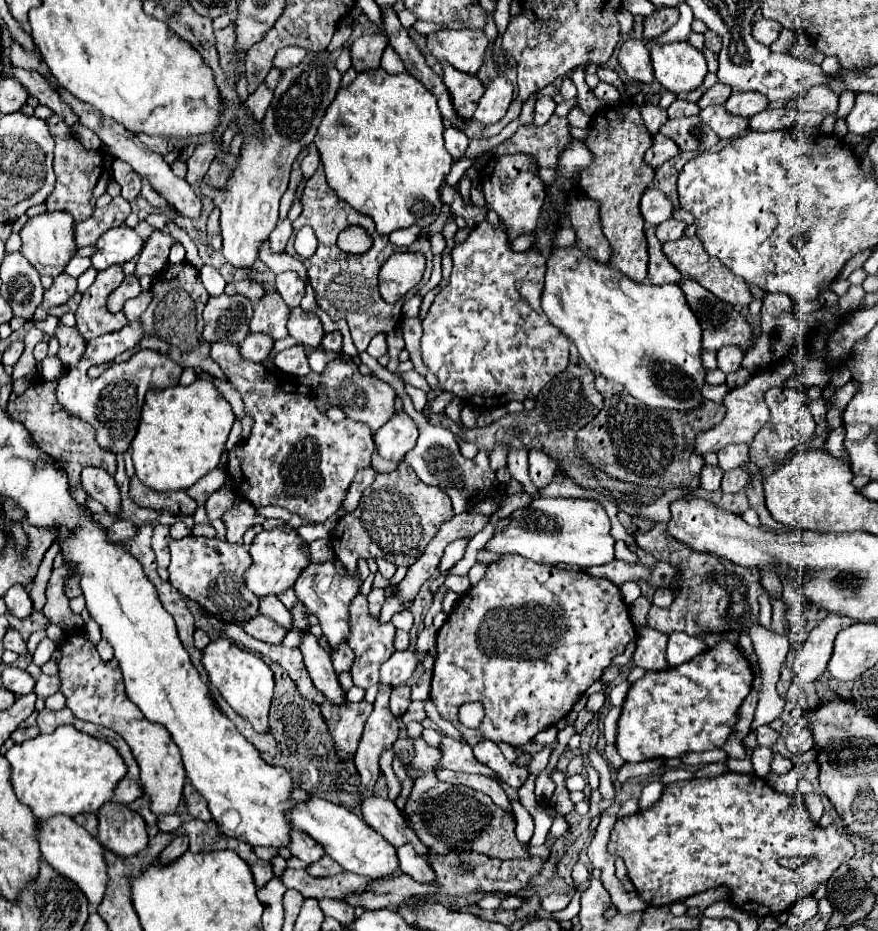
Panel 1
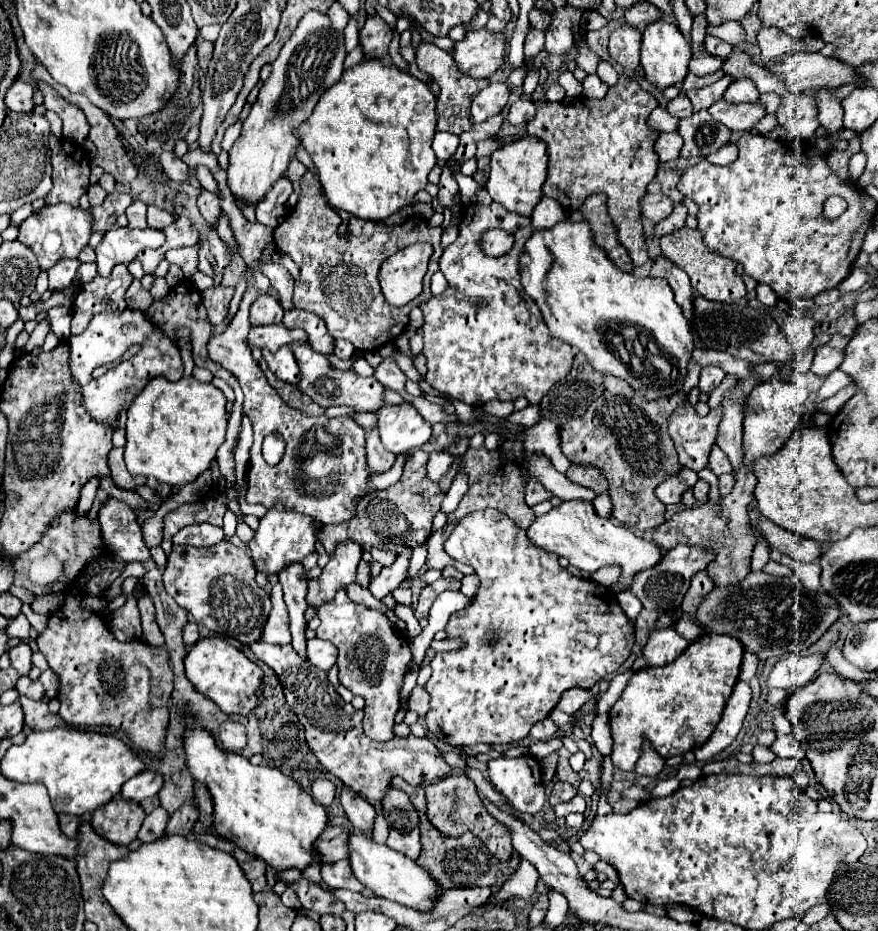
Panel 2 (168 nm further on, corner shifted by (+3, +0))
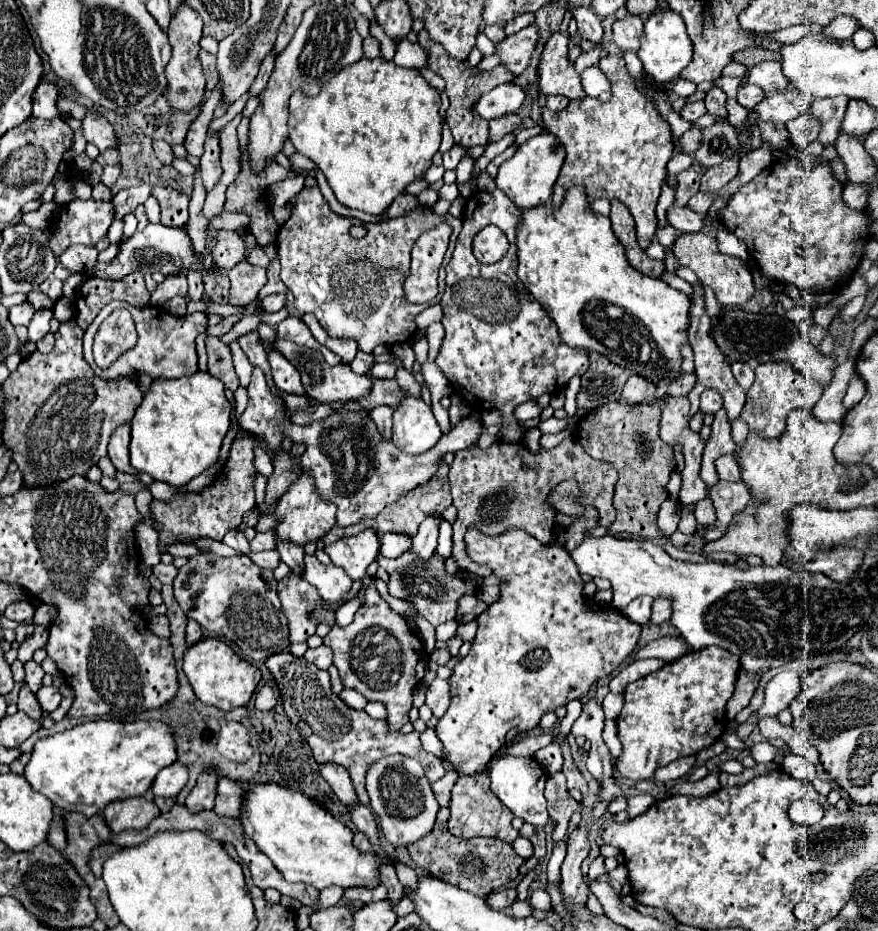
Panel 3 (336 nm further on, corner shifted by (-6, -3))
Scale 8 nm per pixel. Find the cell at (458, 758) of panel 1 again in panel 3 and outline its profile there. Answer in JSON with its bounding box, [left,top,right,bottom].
[264,650,446,806]

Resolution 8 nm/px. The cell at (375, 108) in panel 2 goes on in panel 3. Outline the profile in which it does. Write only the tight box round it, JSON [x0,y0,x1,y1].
[288,58,442,216]

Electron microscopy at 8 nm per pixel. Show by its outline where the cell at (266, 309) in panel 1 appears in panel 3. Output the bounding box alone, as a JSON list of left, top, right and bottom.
[262,294,286,312]

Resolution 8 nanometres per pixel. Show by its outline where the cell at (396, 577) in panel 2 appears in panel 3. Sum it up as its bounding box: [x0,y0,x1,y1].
[410,518,438,560]

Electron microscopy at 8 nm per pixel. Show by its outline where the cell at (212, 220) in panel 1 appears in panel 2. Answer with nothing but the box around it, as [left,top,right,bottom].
[197,189,221,227]

